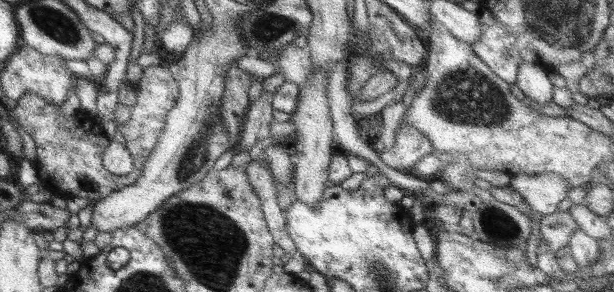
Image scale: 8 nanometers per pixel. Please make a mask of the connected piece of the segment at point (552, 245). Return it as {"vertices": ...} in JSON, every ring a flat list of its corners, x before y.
{"vertices":[[568,212,546,214,538,222,538,234,546,242,548,250,554,254,558,248,568,246,570,236,574,234,576,224]]}

